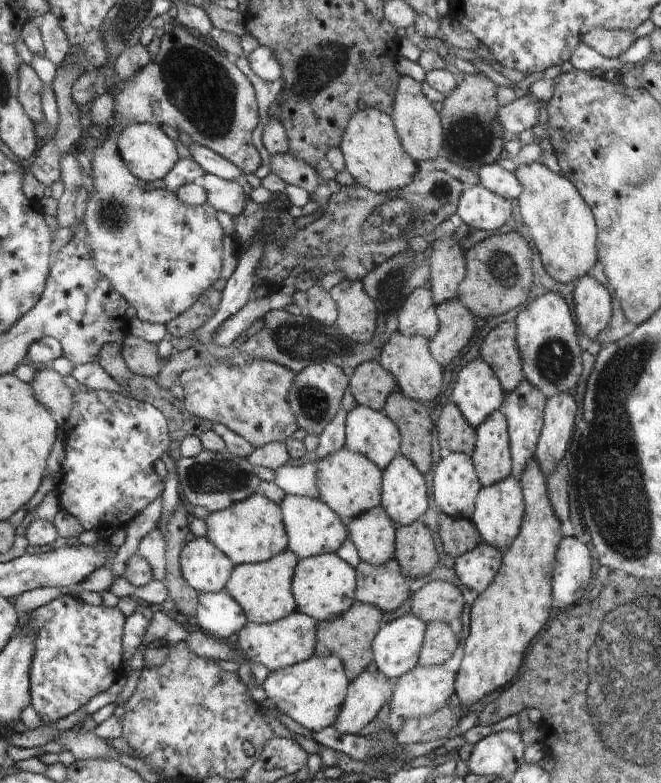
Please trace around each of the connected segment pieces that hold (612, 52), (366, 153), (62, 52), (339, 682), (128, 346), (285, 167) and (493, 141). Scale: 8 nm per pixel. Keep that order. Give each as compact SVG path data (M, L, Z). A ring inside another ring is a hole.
M590 26L590 30L580 36L580 41L606 58L618 58L636 42L634 31Z
M366 107L355 111L347 122L340 150L345 167L360 186L375 193L397 191L408 186L418 170L418 165L408 156L398 138L391 115L376 108Z
M50 11L42 15L38 21L38 28L44 43L44 56L59 66L71 52L71 42L68 41L64 28L60 26L60 20Z
M314 653L312 658L294 666L270 671L261 686L267 698L282 714L312 732L320 732L337 721L346 698L348 684L350 681L338 656Z
M127 333L122 342L122 354L127 367L133 373L157 378L162 362L158 357L156 344Z
M274 154L270 156L270 170L287 185L303 188L309 195L318 188L320 176L315 168L292 154Z
M483 73L466 74L461 84L443 101L444 108L439 112L444 132L442 153L460 168L478 170L485 164L496 163L501 156L504 130L498 120L498 110L502 110L502 106L496 98L496 86Z

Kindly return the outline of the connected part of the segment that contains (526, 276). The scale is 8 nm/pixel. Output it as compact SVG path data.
M516 230L493 234L465 251L466 274L458 285L459 299L477 317L488 320L505 314L528 300L532 292L532 249L527 240Z

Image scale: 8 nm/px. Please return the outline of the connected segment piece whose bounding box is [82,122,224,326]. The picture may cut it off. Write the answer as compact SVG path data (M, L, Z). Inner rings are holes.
M110 123L110 136L94 149L92 156L93 191L86 202L83 223L88 234L90 264L110 280L114 290L136 310L136 316L148 324L167 325L179 314L186 312L207 288L221 278L223 238L222 226L212 204L200 206L182 204L176 193L168 188L150 189L137 178L119 152L118 140L124 126Z

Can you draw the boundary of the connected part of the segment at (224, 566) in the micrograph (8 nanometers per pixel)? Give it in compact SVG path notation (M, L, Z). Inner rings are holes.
M189 537L181 550L179 565L184 580L197 592L225 590L235 564L207 537Z

